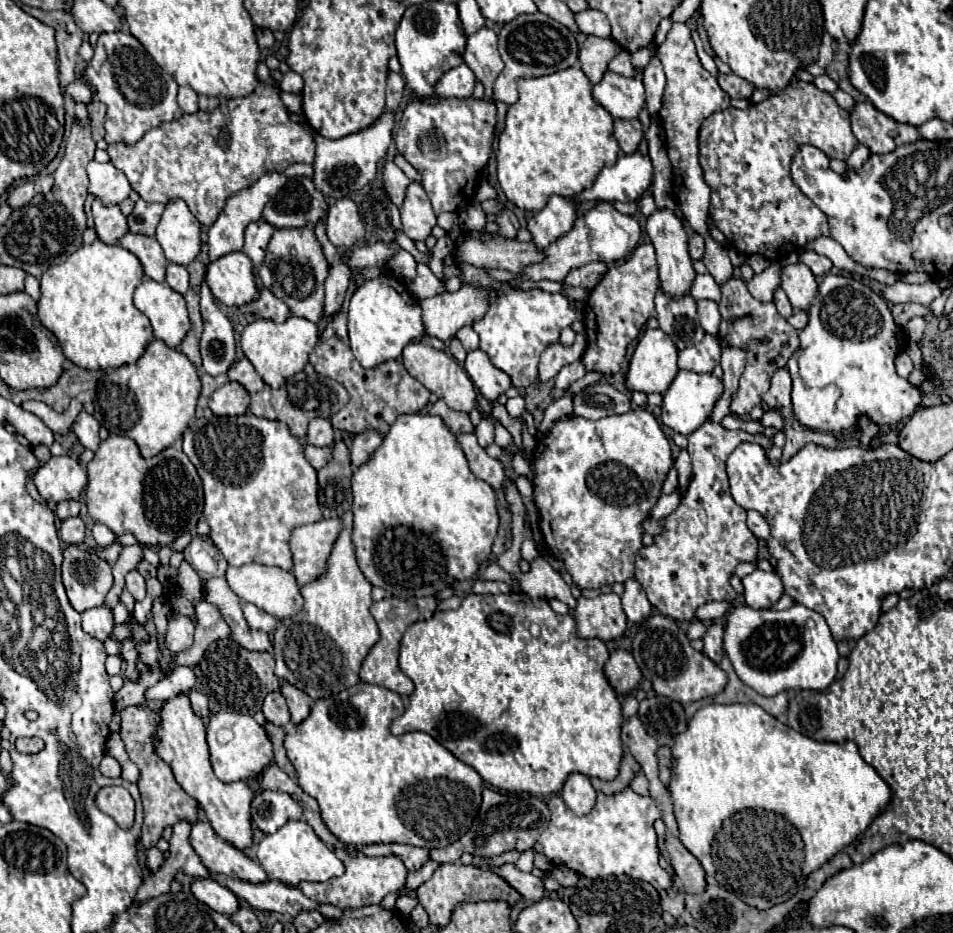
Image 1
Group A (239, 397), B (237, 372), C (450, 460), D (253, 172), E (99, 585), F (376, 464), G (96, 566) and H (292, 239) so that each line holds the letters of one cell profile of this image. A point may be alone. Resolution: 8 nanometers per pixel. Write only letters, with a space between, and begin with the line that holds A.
A
B
C F
D
E G
H

